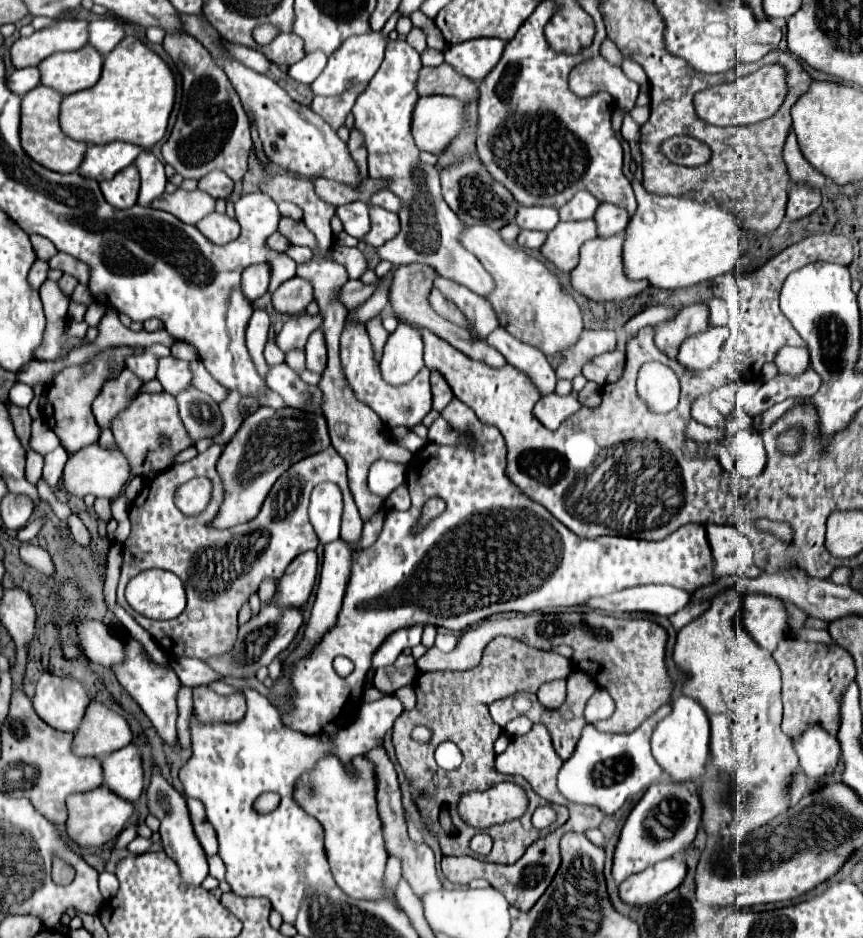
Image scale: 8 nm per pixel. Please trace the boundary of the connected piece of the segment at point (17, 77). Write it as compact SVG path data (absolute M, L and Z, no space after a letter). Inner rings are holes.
M35 66L15 70L11 76L7 76L7 88L19 96L25 96L37 84L39 84L39 70Z

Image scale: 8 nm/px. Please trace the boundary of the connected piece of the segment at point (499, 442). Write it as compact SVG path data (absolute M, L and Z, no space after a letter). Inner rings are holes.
M453 398L453 402L441 410L441 416L451 424L453 430L471 436L473 442L461 442L455 446L427 444L423 450L413 454L407 466L407 486L409 494L413 496L411 508L407 512L387 512L385 526L377 542L359 554L353 554L353 568L341 618L337 618L337 624L323 636L323 642L317 644L313 654L299 660L291 670L295 708L289 714L283 714L283 722L297 732L315 736L323 734L327 728L327 734L333 734L345 724L343 710L357 708L361 704L359 694L365 690L365 676L371 668L371 656L383 644L383 640L399 628L431 624L457 632L499 612L545 614L547 606L575 606L587 598L607 596L611 592L641 584L671 584L687 592L695 592L697 588L715 582L713 556L703 526L687 524L659 542L623 536L603 536L595 540L579 538L577 534L569 532L547 508L529 500L525 494L519 494L519 488L507 478L507 448L497 428L479 422L475 412L457 398ZM431 496L443 498L447 508L423 532L413 536L411 528L421 514L421 502L427 502ZM341 654L355 662L355 670L347 678L337 676L333 670L333 658Z

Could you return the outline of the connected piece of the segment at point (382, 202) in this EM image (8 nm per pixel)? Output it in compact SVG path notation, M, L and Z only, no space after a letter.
M381 190L381 192L373 194L370 204L375 206L383 206L385 210L389 210L389 212L395 212L395 214L399 212L399 206L401 206L401 202L399 202L399 196L391 194L389 190Z

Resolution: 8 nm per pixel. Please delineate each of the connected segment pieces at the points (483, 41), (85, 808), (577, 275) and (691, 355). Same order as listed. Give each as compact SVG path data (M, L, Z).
M477 38L455 46L445 46L443 54L447 64L479 84L499 62L503 48L505 42L499 38Z
M95 788L83 794L71 794L67 798L67 822L65 822L67 836L81 848L103 846L125 828L125 822L129 820L131 814L133 814L133 804L111 794L105 788Z
M617 234L613 238L593 238L581 246L581 258L577 268L571 272L571 286L575 292L583 294L589 300L595 302L611 302L611 300L625 300L641 290L645 290L649 284L645 280L629 280L623 274L623 234Z
M711 326L707 332L687 338L679 350L679 364L687 366L687 370L705 370L713 362L719 360L721 348L729 338L729 328Z

